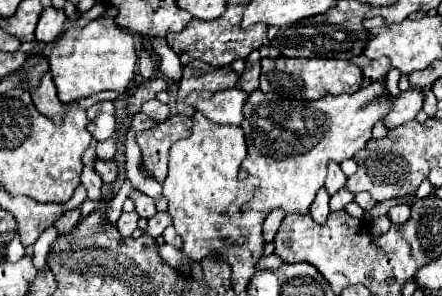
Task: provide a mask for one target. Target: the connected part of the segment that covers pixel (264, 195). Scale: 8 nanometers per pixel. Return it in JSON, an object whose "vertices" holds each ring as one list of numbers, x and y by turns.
{"vertices":[[385,77,367,87,361,87,355,93,327,95,317,101,295,101,273,93,261,93,259,89,253,91,245,101,245,113,241,121,241,127,245,131,245,143,249,147,249,155,243,161,243,169,259,179,259,187,253,199,245,205,245,209,271,213,273,209,281,207,285,213,307,213,317,191,325,183,329,161,343,163,345,159,353,159,355,153,361,151,371,139,373,125,381,121,391,111,391,107,391,95,385,89]]}

